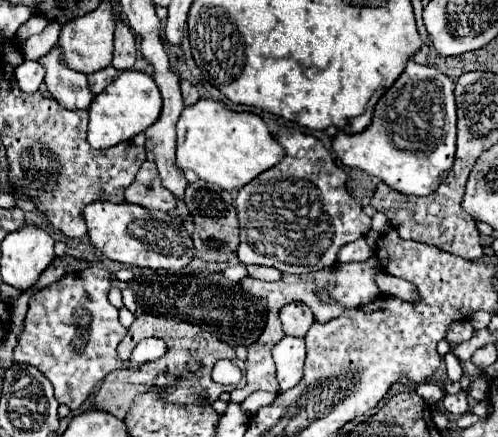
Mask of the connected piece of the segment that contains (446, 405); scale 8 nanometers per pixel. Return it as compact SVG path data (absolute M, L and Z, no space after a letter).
M457 393L457 395L447 395L443 401L441 401L441 411L445 413L451 413L451 415L463 415L465 411L469 409L467 405L467 395L465 393Z

